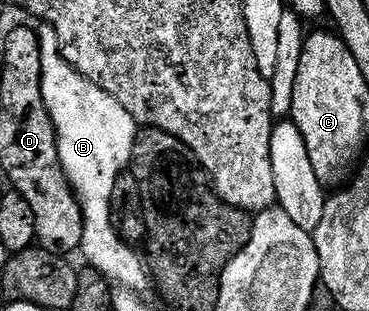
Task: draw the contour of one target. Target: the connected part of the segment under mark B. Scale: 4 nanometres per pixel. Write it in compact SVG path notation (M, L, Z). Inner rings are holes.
M50 28L44 29L39 35L41 44L41 92L45 100L45 108L55 125L55 137L59 139L59 155L63 171L75 189L75 196L79 199L79 207L83 209L83 228L86 234L81 247L81 254L88 258L90 265L107 275L112 283L132 292L143 292L145 280L140 274L143 258L137 253L134 245L124 242L116 236L115 229L110 222L110 196L113 193L114 181L119 174L126 171L131 164L131 153L137 133L137 123L109 92L105 92L97 84L93 84L83 74L77 73L73 67L63 59L63 52L59 45L57 32ZM103 238L112 238L111 246Z

